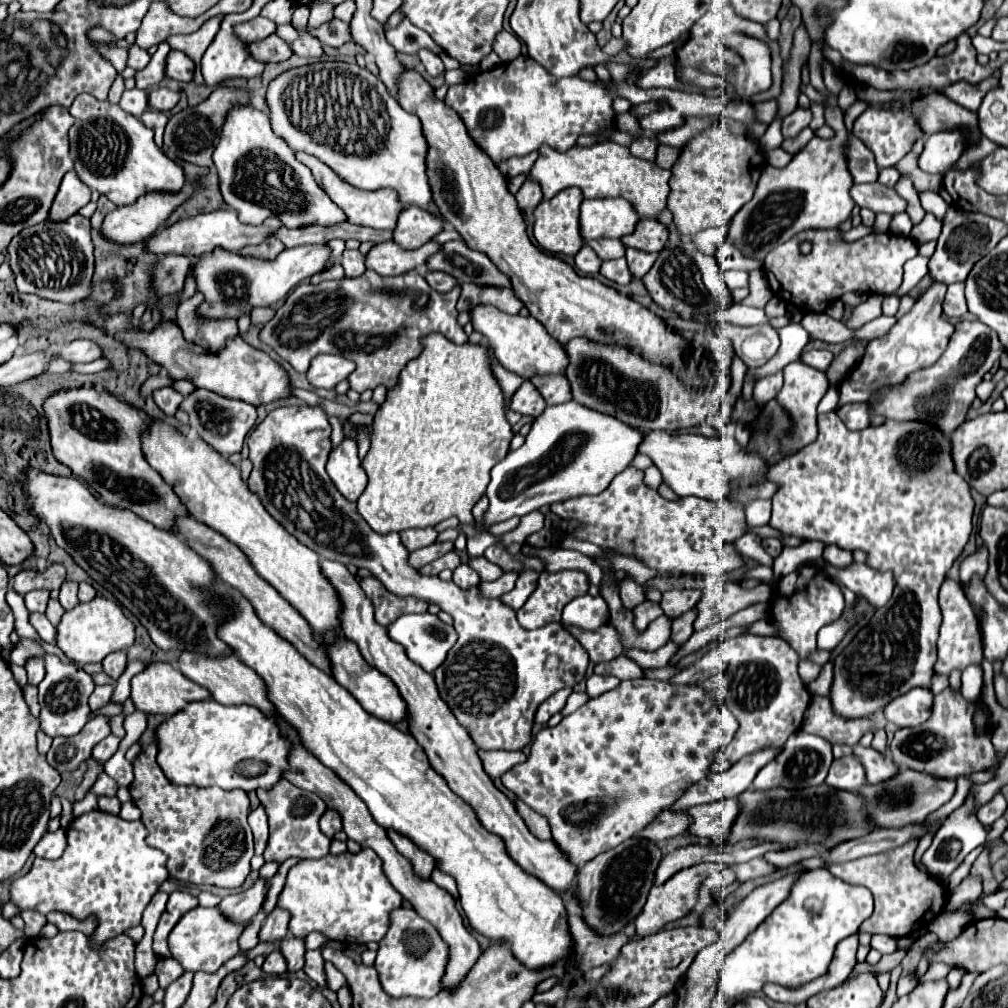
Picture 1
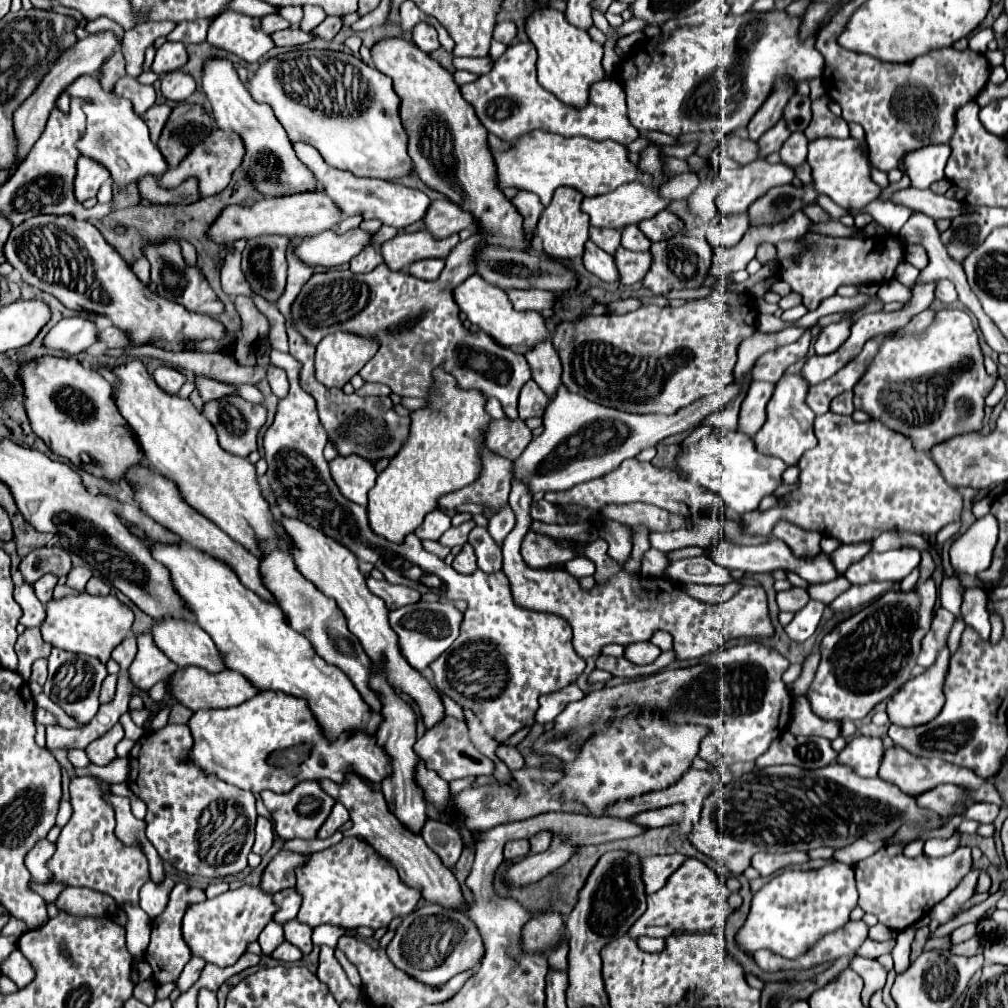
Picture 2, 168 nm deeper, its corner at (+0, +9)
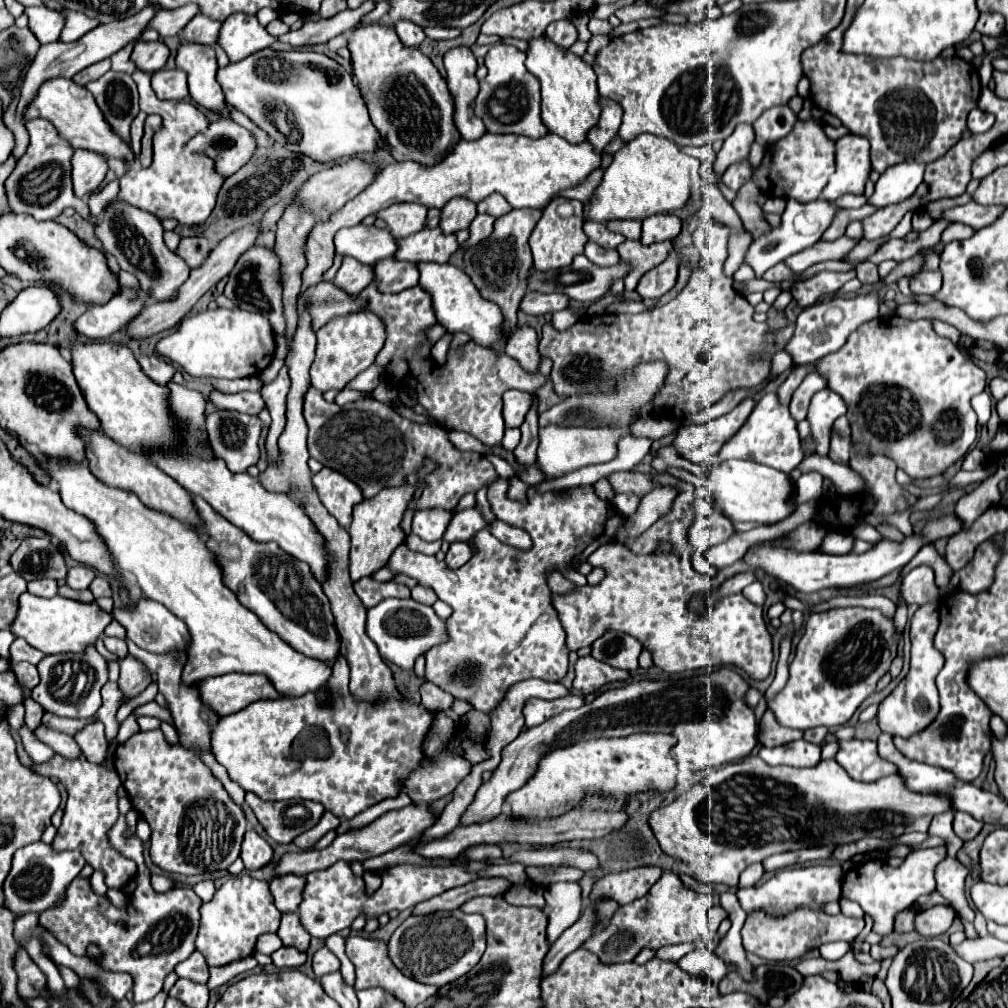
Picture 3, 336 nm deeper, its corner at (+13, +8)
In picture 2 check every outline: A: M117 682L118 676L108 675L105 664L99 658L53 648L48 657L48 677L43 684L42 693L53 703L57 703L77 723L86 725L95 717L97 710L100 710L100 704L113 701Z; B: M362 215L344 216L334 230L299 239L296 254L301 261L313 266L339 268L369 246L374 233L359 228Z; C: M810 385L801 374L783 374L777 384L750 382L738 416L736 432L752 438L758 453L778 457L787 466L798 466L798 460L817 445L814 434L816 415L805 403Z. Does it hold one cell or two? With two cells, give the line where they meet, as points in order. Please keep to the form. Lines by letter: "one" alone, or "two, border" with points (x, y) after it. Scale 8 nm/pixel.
A: two, border (108, 676), (100, 686), (98, 695), (100, 703)
B: two, border (358, 227), (351, 228), (340, 234), (333, 232)
C: two, border (776, 384), (765, 406), (765, 420), (751, 437)

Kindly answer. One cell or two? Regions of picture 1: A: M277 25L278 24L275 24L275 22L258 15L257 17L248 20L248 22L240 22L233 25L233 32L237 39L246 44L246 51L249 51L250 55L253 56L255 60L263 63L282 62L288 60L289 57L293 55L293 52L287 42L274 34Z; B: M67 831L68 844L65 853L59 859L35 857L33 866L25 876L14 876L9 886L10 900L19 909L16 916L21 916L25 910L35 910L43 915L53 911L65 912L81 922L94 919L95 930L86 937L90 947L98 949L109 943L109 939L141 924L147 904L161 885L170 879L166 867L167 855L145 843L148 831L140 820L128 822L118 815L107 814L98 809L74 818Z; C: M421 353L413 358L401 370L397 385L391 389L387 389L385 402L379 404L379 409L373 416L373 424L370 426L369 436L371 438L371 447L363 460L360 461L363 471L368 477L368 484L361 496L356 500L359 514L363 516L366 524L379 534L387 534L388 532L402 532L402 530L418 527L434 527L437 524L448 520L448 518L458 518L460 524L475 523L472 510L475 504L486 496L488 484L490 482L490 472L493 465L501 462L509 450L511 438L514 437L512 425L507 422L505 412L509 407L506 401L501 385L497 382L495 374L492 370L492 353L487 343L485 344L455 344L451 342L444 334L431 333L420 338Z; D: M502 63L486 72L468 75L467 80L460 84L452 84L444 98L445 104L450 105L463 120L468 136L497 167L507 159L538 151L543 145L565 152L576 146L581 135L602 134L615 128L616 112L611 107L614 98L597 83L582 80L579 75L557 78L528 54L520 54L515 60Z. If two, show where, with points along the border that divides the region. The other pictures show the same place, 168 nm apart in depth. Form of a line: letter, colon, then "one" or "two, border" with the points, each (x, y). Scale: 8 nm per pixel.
A: two, border (273, 33), (259, 39), (246, 44)
B: one
C: one
D: one

